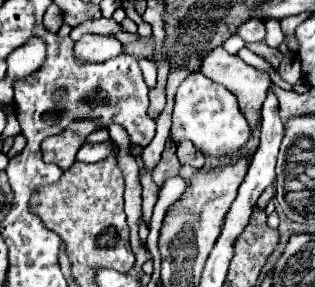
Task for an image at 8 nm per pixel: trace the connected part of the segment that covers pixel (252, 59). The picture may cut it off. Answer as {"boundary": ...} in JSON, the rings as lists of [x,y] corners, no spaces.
{"boundary":[[[243,47],[242,49],[240,49],[237,55],[247,64],[257,69],[266,71],[270,75],[270,79],[275,79],[275,83],[281,88],[286,90],[292,89],[292,86],[282,80],[269,63],[267,63],[262,57],[250,51],[248,48]]]}

